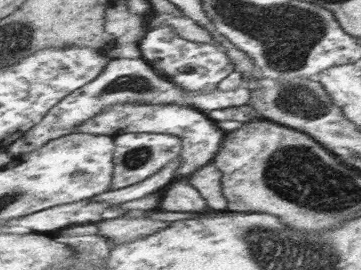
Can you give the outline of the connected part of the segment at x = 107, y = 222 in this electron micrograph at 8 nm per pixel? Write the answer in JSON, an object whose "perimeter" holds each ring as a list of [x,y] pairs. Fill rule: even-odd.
{"perimeter":[[[158,209],[146,211],[141,217],[115,217],[112,219],[105,219],[98,222],[100,234],[104,237],[111,238],[111,242],[131,242],[139,236],[147,236],[147,234],[155,234],[155,218],[153,218],[153,211]]]}

